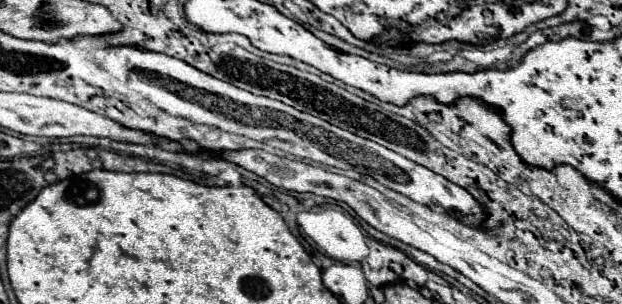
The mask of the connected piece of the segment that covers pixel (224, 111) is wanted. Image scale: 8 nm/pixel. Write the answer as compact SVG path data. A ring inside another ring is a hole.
M107 47L99 49L99 63L103 69L107 69L111 75L119 79L133 81L133 89L141 93L149 103L157 105L169 115L185 117L193 123L205 123L211 127L219 127L229 133L245 135L263 143L269 143L277 149L283 149L285 153L313 159L331 167L339 169L355 169L361 175L371 175L385 187L399 191L407 197L411 197L417 203L423 203L427 207L441 205L445 211L455 213L461 223L467 225L481 225L483 211L479 201L463 187L451 183L449 179L429 171L427 167L409 161L407 157L375 143L369 139L363 139L355 133L349 133L341 127L335 127L319 117L313 117L309 113L297 111L291 105L285 105L281 101L253 95L245 89L239 89L227 81L221 81L217 77L211 77L189 63L169 57L165 53L157 51L145 51L139 47Z

